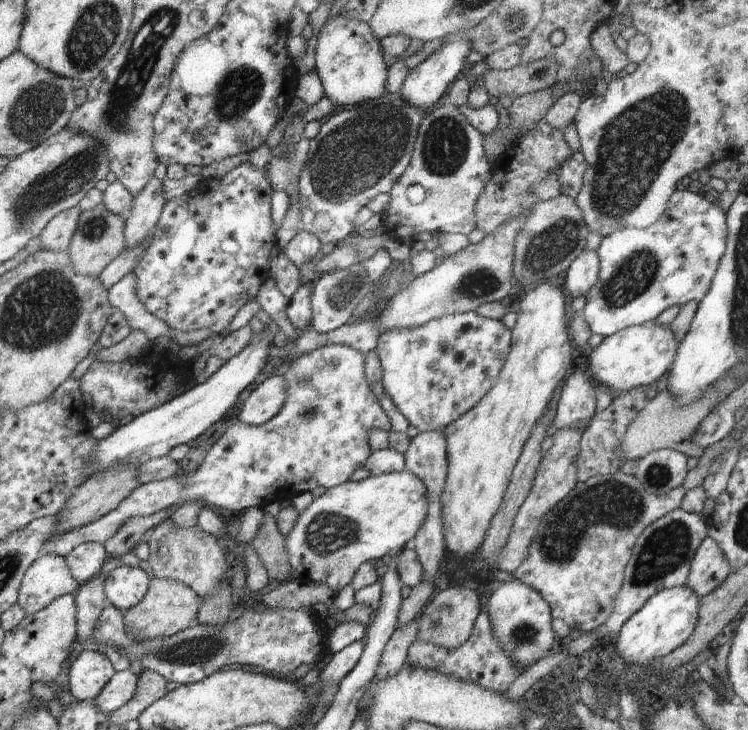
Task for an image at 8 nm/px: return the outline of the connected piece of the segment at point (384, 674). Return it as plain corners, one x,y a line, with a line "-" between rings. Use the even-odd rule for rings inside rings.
419,617
407,625
396,627
391,639
386,643
379,669
374,679
384,680
394,676
407,664
410,645
417,640

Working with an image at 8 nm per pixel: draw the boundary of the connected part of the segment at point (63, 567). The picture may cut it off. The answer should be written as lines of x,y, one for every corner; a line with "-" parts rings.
46,553
25,572
17,603
27,615
40,612
55,598
74,594
79,585
64,557

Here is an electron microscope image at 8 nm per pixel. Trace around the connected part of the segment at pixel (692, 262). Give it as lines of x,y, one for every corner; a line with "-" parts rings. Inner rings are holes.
697,187
674,191
664,214
652,226
645,229
622,228
601,240
597,250
598,281
585,296
586,306
580,314
593,334
607,337
623,328
653,321
671,306
681,307
690,301
699,303
708,294
719,260
724,256
726,237
726,215
715,202
709,202
703,195
698,194

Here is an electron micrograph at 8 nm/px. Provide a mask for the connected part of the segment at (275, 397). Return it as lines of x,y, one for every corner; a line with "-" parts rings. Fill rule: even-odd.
270,375
244,400
244,407
237,420
249,425
261,425
268,422
281,411
286,402
287,380
280,375

